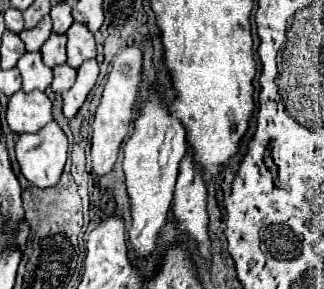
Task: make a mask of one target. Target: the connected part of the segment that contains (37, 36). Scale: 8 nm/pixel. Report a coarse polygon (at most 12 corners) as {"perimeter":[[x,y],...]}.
{"perimeter":[[50,17],[20,37],[28,51],[40,51],[52,29]]}

